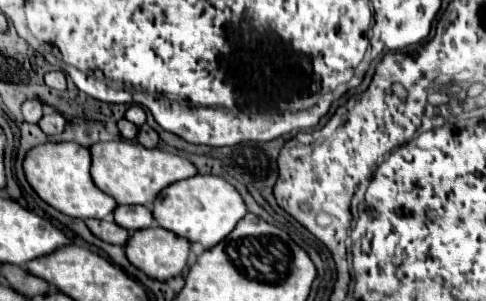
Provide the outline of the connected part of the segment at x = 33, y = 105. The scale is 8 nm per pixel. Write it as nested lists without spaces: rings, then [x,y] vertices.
[[[26,100],[22,104],[22,116],[24,116],[26,122],[36,124],[42,118],[42,102],[38,102],[38,100]]]

